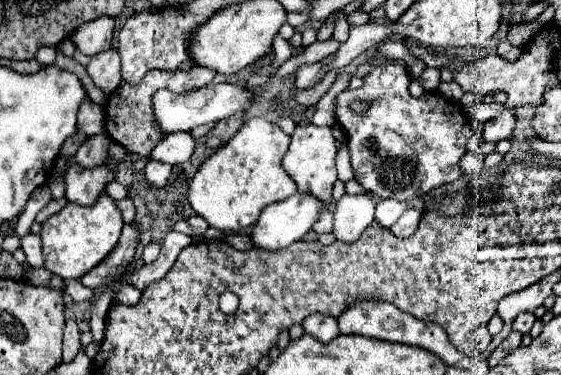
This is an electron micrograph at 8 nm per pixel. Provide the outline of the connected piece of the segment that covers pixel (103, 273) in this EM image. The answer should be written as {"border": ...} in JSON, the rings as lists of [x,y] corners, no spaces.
{"border":[[[134,223],[124,225],[118,245],[80,279],[82,285],[90,289],[102,289],[112,281],[122,279],[122,275],[128,271],[128,265],[136,255],[138,243],[140,243],[140,229]]]}

